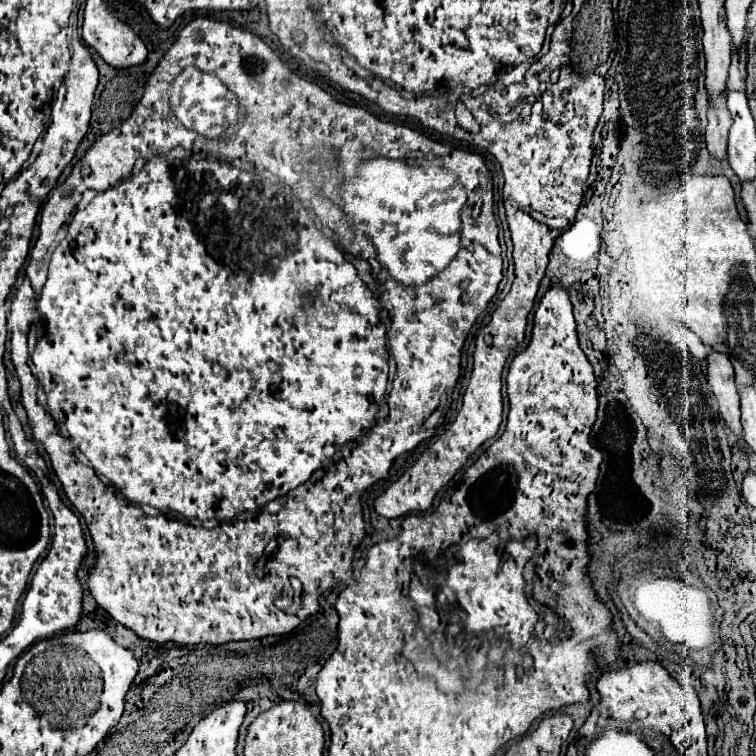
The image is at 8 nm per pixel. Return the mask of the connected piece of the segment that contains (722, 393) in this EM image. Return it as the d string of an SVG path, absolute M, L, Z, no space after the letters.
M711 349L707 355L707 381L719 403L719 411L721 411L725 423L741 437L739 393L737 393L737 385L735 385L733 365L725 355L721 355L715 349Z

